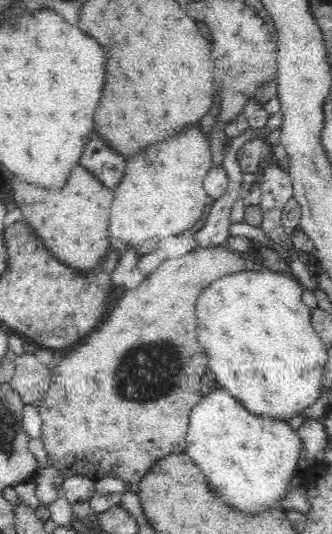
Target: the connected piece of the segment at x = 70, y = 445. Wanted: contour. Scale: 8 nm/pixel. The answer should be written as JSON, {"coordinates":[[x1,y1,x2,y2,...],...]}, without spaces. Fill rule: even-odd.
{"coordinates":[[229,237,225,238,222,243,218,245,209,246,195,246,193,250,189,250,183,256,177,258,167,258,151,271,151,274,133,290,125,292,125,296,117,302,117,306,113,306,113,314,109,314,109,320,103,322,103,326,99,330,89,333,88,337,75,346,74,349,58,363,57,367,50,370,51,386,48,396,43,400,43,404,39,406,39,415,42,419,43,438,47,456,54,467,61,473,67,476,73,474,81,474,89,477,92,481,98,481,103,476,114,474,127,483,139,483,147,470,150,469,151,464,162,459,170,454,184,453,186,450,186,435,188,432,188,422,190,421,191,412,193,408,201,402,199,396,201,390,201,378,205,374,207,368,207,356,205,350,199,346,197,340,197,316,195,316,195,302,199,298,199,294,218,278,235,274,238,272,247,271,246,260,243,253,232,250,228,246]]}

